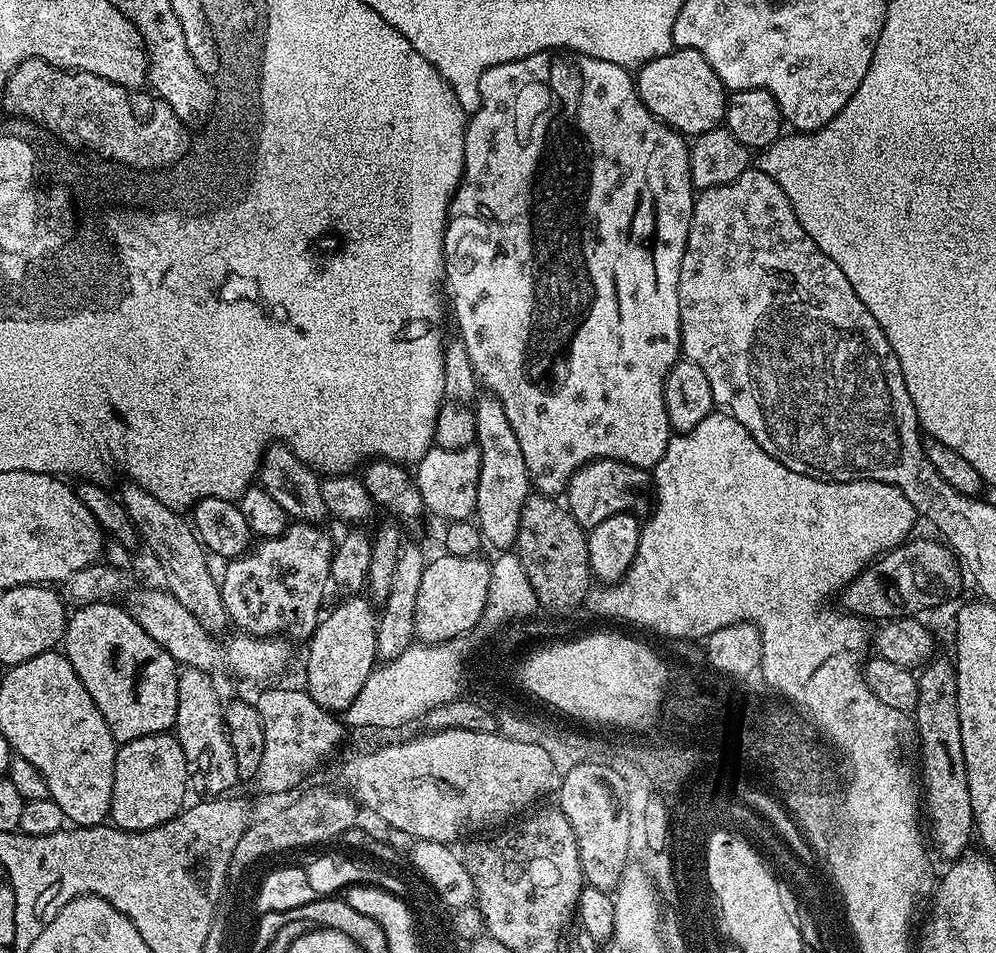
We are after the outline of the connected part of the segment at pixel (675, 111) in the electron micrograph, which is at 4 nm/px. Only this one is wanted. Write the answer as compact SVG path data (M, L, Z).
M676 48L665 56L656 56L650 63L640 65L634 79L636 93L650 114L685 137L701 136L725 123L729 93L698 50Z

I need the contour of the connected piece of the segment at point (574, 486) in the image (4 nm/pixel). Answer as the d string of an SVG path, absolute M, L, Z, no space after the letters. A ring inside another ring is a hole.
M592 460L581 466L568 479L566 507L572 517L585 530L606 522L614 514L630 512L640 514L644 508L644 496L640 492L650 488L650 476L645 469L628 464L624 460Z

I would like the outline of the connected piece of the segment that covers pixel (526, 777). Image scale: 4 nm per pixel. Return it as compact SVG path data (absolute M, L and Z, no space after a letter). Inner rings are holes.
M442 729L428 730L424 734L425 736L416 736L413 740L384 744L381 748L370 749L369 752L352 752L340 764L343 791L361 809L369 808L378 819L385 820L383 823L387 827L406 831L413 841L433 840L448 844L467 832L480 834L483 833L480 832L483 828L495 829L531 809L539 796L544 796L551 788L553 791L557 787L557 764L541 745L513 740L499 731L479 733L475 730Z

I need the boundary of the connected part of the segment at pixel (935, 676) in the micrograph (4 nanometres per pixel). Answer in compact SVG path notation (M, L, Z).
M933 658L918 672L918 706L914 713L914 732L920 735L920 764L924 767L922 796L926 801L926 814L932 818L932 840L945 856L945 861L960 859L969 851L968 835L973 835L970 810L970 786L966 782L966 758L962 754L962 722L958 722L958 682L951 659Z

